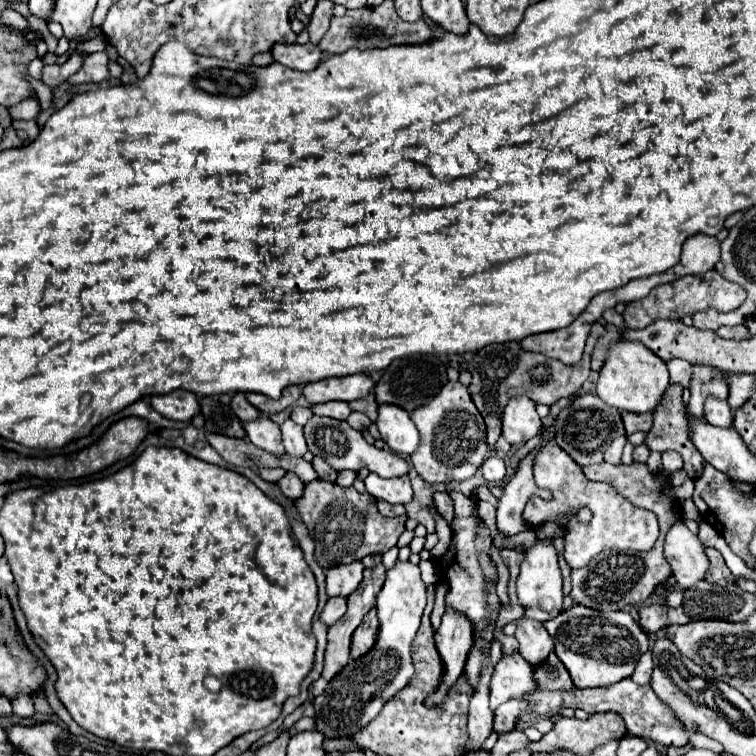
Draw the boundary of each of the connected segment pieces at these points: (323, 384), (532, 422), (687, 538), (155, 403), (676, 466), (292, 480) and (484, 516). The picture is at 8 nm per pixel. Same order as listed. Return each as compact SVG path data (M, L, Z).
M356 374L356 376L342 376L342 378L328 378L316 382L316 384L306 384L302 394L306 400L314 404L330 402L330 400L358 400L364 398L372 390L374 382L368 374Z
M516 396L508 402L502 414L502 436L510 444L522 446L530 438L534 438L540 430L542 422L536 414L536 406L528 396Z
M676 522L664 544L664 552L672 566L672 574L680 588L694 588L696 582L704 580L708 572L708 556L704 552L702 542L696 534L692 534L684 522Z
M176 390L164 396L150 396L150 404L158 414L178 422L190 422L200 412L196 394L188 390Z
M664 452L662 464L664 464L664 470L668 470L668 472L679 471L683 468L683 459L678 452Z
M286 472L286 476L278 482L278 486L290 500L298 500L304 494L304 484L298 480L294 472Z
M478 500L478 514L480 514L480 520L490 528L492 536L496 536L498 534L498 530L496 530L496 508L488 502Z

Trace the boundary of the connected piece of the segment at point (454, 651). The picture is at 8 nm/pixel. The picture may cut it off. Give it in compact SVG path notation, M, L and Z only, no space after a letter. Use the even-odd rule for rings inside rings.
M450 608L442 616L442 626L434 634L436 650L442 658L442 680L434 692L426 696L426 706L438 706L444 702L452 684L460 678L466 662L466 654L472 648L472 626L464 616L452 612Z

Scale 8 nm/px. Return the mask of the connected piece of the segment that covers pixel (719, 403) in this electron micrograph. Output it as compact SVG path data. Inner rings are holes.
M708 398L704 404L704 418L708 424L718 426L718 428L732 428L734 426L732 408L724 400Z

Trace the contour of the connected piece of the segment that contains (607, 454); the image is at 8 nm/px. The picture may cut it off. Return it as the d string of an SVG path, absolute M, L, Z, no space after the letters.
M626 436L616 438L616 440L614 440L606 450L604 450L604 460L606 460L606 462L612 462L612 464L620 464L624 444L626 444Z

